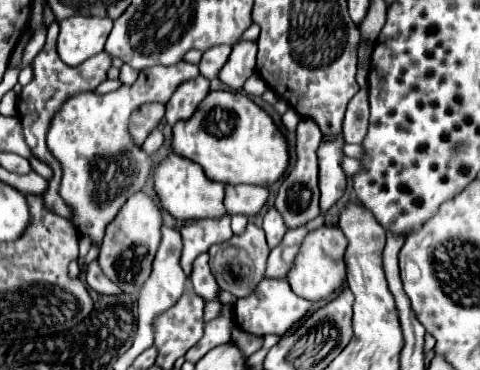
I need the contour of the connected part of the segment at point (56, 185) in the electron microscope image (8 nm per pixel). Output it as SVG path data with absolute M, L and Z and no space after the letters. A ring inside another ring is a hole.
M52 23L48 27L48 35L46 35L46 45L44 49L34 57L32 61L32 81L22 89L20 97L18 97L18 113L20 113L20 121L22 121L22 135L24 135L24 141L28 143L28 147L32 149L32 153L50 165L50 169L54 171L54 177L52 181L48 183L48 191L42 195L44 197L44 203L50 211L70 219L72 217L72 209L62 201L60 197L60 177L62 177L62 165L56 157L52 157L50 149L46 147L46 131L48 131L48 123L50 119L54 117L54 111L58 111L60 103L64 103L64 99L68 99L70 95L74 93L80 93L80 91L94 91L98 83L106 81L106 73L108 69L112 67L112 57L102 51L98 53L96 57L90 57L86 63L82 63L80 67L66 67L62 63L62 59L58 57L57 51L57 38L60 28L58 23Z

